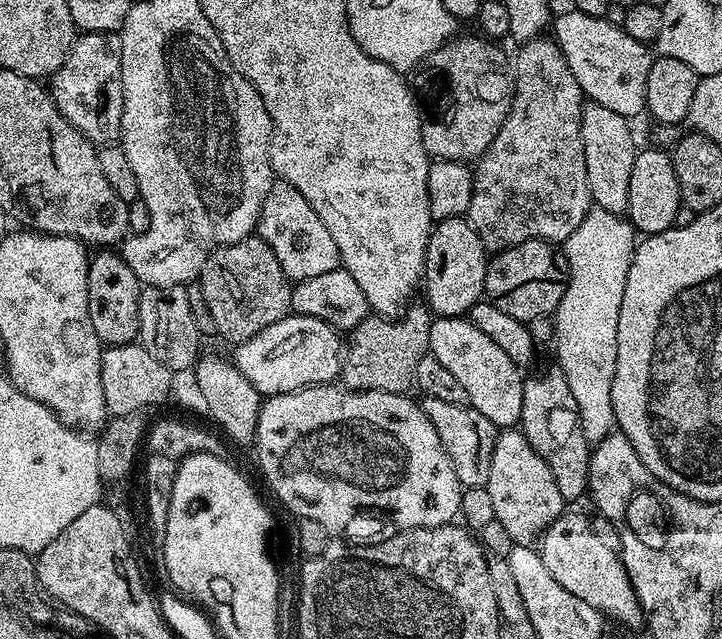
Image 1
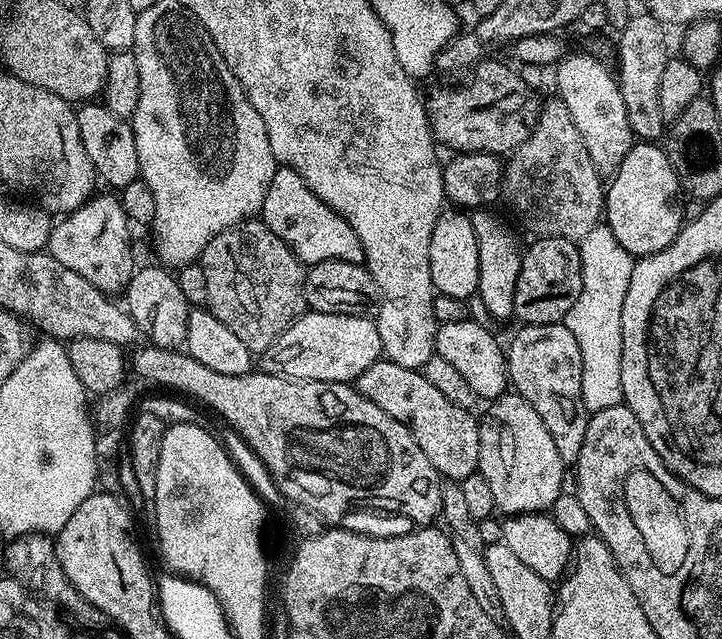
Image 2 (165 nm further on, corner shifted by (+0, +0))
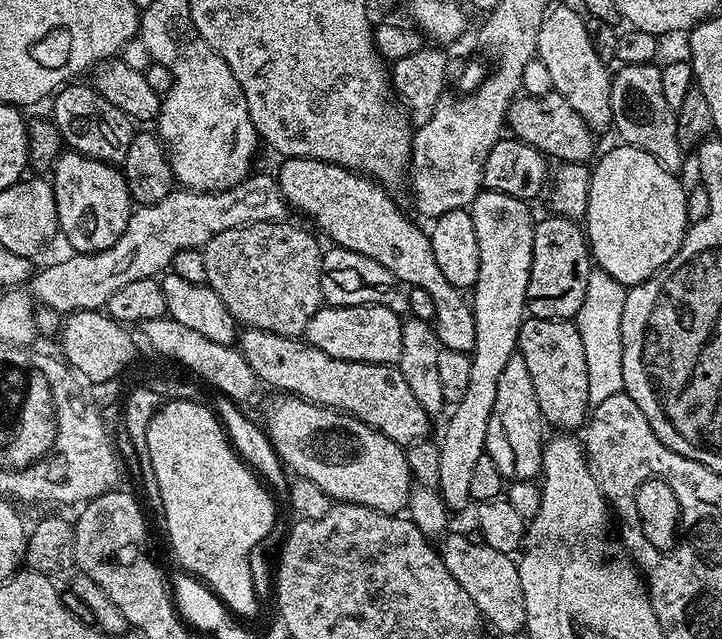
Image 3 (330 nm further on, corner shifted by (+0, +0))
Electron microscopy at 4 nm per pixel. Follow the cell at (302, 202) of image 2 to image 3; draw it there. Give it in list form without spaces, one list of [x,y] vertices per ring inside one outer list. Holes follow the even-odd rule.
[[[289,156],[279,162],[276,181],[295,211],[297,208],[305,212],[332,239],[335,247],[354,250],[354,254],[366,254],[366,258],[374,258],[374,262],[386,266],[397,281],[427,290],[434,301],[434,329],[440,348],[472,353],[474,314],[469,297],[461,289],[450,286],[442,270],[438,270],[431,235],[408,220],[407,214],[392,201],[387,187],[361,173],[314,158]]]

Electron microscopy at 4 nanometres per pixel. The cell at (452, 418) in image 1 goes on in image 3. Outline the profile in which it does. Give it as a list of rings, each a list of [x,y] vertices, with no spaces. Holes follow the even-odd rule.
[[[244,328],[238,336],[238,347],[261,385],[268,387],[269,384],[277,393],[297,396],[327,408],[339,408],[401,446],[414,444],[429,435],[430,415],[414,398],[399,367],[330,358],[307,339],[279,336],[257,328]]]

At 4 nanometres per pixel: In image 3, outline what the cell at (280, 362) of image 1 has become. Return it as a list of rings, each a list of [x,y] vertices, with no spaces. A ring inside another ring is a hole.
[[[363,304],[345,308],[322,306],[314,318],[310,318],[306,339],[330,358],[396,366],[400,362],[403,344],[402,316],[396,310],[386,304]]]

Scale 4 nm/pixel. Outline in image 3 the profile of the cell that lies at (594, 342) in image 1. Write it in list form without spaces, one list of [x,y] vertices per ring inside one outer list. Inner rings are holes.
[[[593,267],[590,278],[586,282],[586,298],[582,298],[582,306],[574,318],[578,334],[582,338],[582,346],[586,350],[586,370],[590,374],[589,405],[595,406],[606,402],[606,398],[614,398],[624,390],[622,382],[622,306],[626,306],[628,288],[619,284],[610,274]]]

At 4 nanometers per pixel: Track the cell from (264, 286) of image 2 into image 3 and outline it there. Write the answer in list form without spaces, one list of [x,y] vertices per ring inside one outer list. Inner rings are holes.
[[[275,220],[222,230],[202,251],[206,283],[226,302],[237,325],[299,337],[307,333],[310,318],[322,307],[322,247],[306,229],[288,223]]]

